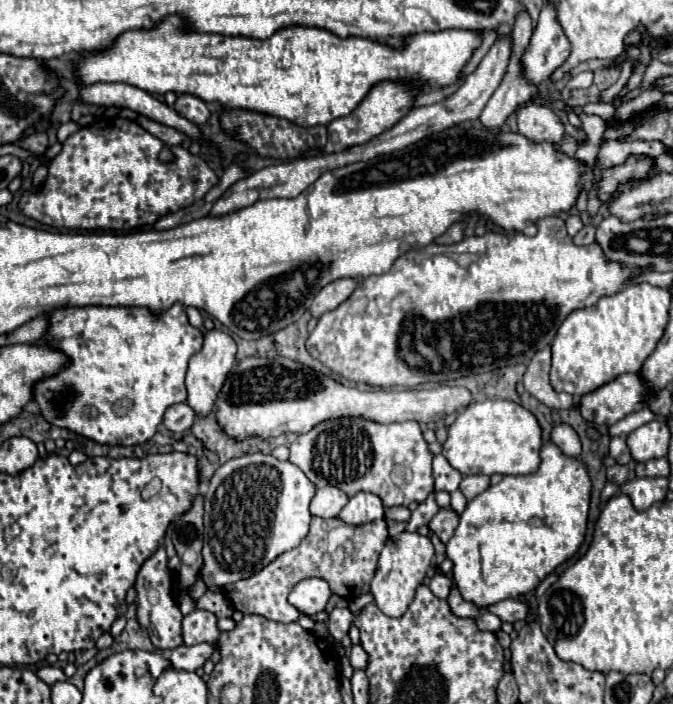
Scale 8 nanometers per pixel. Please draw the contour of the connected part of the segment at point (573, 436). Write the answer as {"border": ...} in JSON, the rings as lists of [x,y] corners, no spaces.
{"border":[[[556,423],[556,425],[552,427],[550,437],[552,437],[552,443],[556,443],[566,455],[578,457],[578,455],[582,453],[580,437],[578,437],[578,433],[576,433],[570,425],[566,425],[566,423]]]}

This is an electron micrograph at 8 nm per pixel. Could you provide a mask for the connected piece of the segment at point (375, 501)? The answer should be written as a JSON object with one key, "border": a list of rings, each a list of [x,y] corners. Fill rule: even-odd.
{"border":[[[356,493],[346,507],[340,511],[340,519],[350,525],[362,525],[372,523],[376,519],[384,519],[386,507],[382,505],[382,499],[374,493]]]}

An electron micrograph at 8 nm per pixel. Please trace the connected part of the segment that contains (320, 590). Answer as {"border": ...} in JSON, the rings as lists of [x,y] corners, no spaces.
{"border":[[[310,577],[310,579],[300,581],[292,589],[288,601],[296,609],[300,609],[304,615],[314,615],[314,613],[326,609],[330,595],[332,595],[332,589],[330,589],[330,585],[324,579]]]}

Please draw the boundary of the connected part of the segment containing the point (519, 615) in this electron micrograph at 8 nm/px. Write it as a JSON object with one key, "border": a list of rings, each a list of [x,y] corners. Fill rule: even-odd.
{"border":[[[506,599],[506,601],[500,601],[500,603],[494,603],[494,605],[486,607],[486,611],[498,615],[502,621],[516,623],[516,621],[522,621],[526,617],[528,605],[518,601],[518,599]]]}

